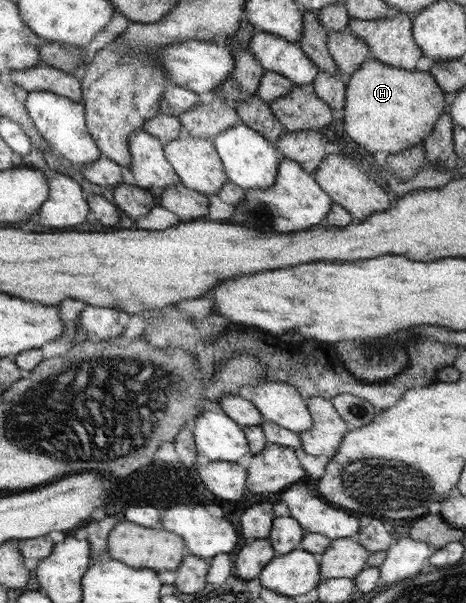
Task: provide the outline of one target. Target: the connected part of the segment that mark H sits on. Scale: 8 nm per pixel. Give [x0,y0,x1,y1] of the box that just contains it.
[344,56,447,155]

